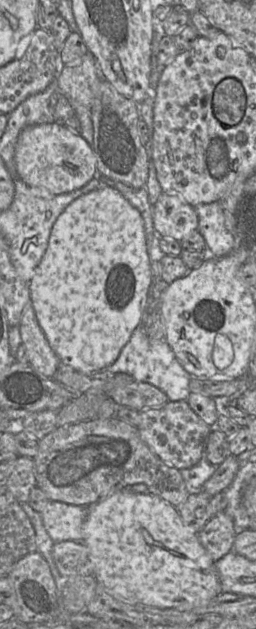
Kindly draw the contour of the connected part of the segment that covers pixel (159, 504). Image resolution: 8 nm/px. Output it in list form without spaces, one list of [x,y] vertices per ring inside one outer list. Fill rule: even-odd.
[[[123,488],[87,508],[88,512],[83,525],[83,536],[81,540],[89,550],[90,561],[92,563],[92,575],[96,578],[97,582],[101,583],[116,599],[131,605],[145,604],[160,609],[173,608],[180,611],[190,611],[196,607],[207,604],[222,592],[215,562],[200,543],[198,533],[193,532],[190,527],[184,524],[177,507],[152,493],[139,494]]]

